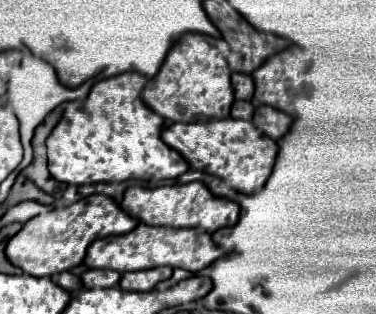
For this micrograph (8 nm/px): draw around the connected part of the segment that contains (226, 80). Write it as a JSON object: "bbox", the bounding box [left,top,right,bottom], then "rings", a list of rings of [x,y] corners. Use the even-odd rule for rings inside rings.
{"bbox":[142,34,234,122],"rings":[[[186,34],[172,48],[154,78],[148,80],[142,92],[142,100],[148,108],[172,122],[184,122],[186,116],[192,116],[200,122],[228,118],[234,102],[234,90],[230,84],[230,68],[226,62],[228,46],[222,38],[212,38],[204,34]]]}

